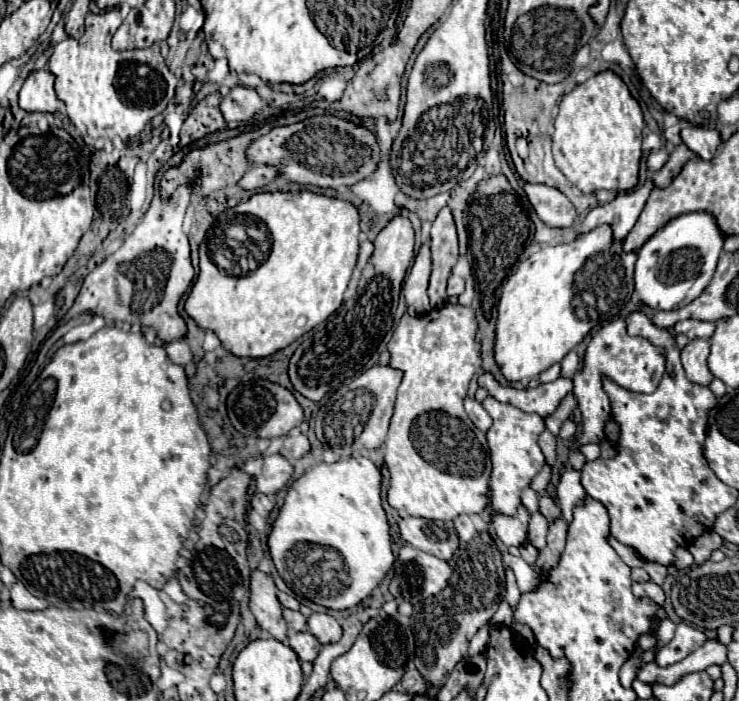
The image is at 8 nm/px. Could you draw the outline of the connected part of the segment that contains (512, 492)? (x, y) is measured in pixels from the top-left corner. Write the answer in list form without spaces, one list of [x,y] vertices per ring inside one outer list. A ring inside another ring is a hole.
[[[491,395],[481,403],[485,411],[493,417],[493,427],[487,431],[487,443],[489,443],[489,455],[493,463],[491,471],[491,503],[495,513],[515,515],[517,507],[521,503],[521,491],[531,485],[531,479],[539,473],[539,469],[545,465],[545,457],[539,449],[539,435],[545,429],[545,423],[539,415],[523,413],[519,407],[499,403]]]

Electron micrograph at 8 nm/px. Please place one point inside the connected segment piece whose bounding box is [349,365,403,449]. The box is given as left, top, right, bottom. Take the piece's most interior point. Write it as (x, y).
(382, 382)

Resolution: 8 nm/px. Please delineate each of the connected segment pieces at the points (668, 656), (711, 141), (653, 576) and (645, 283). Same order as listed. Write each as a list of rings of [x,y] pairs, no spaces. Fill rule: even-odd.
[[[681,621],[675,629],[675,637],[671,639],[671,643],[665,645],[661,651],[657,651],[655,663],[661,667],[669,667],[673,663],[679,663],[687,655],[691,655],[691,651],[699,649],[705,641],[707,641],[707,635],[701,629],[695,629],[695,627]]]
[[[683,127],[681,129],[681,139],[683,143],[701,159],[709,161],[717,147],[721,145],[721,139],[719,139],[719,133],[713,129],[705,129],[705,127]]]
[[[645,562],[643,566],[646,572],[650,576],[650,580],[658,585],[662,585],[667,577],[667,567],[653,563],[653,562]]]
[[[685,213],[661,227],[637,253],[635,291],[651,309],[677,309],[689,305],[709,285],[719,255],[723,251],[723,233],[709,213]]]

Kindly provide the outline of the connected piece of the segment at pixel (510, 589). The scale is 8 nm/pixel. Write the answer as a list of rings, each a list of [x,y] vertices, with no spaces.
[[[507,569],[507,593],[505,593],[505,601],[509,603],[509,607],[515,611],[515,605],[519,603],[519,589],[517,589],[517,583],[515,583],[515,577],[513,577],[513,571]]]

